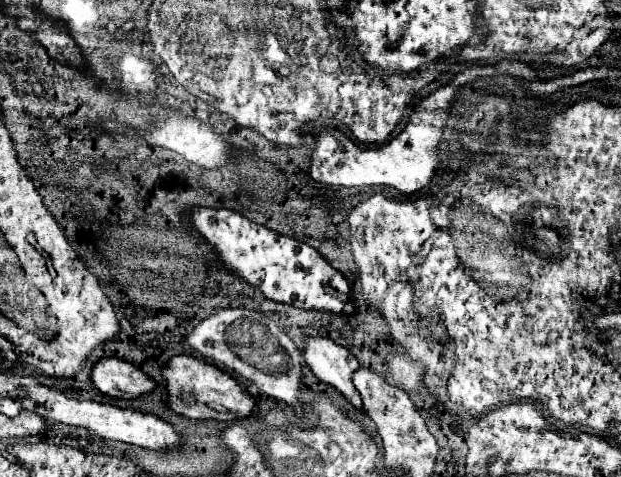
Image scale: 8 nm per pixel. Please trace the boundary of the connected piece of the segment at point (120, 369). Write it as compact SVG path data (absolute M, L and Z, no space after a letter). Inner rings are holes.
M103 357L93 363L91 381L101 393L119 399L141 397L155 387L155 381L149 379L141 369L117 357Z

